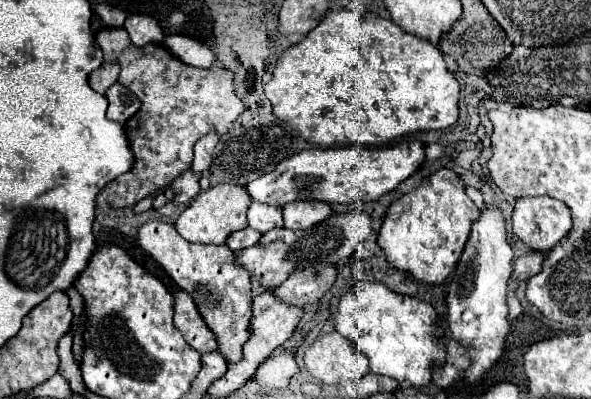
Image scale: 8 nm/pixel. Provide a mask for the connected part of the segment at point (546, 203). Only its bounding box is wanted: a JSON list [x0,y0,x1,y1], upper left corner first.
[512,196,570,252]

